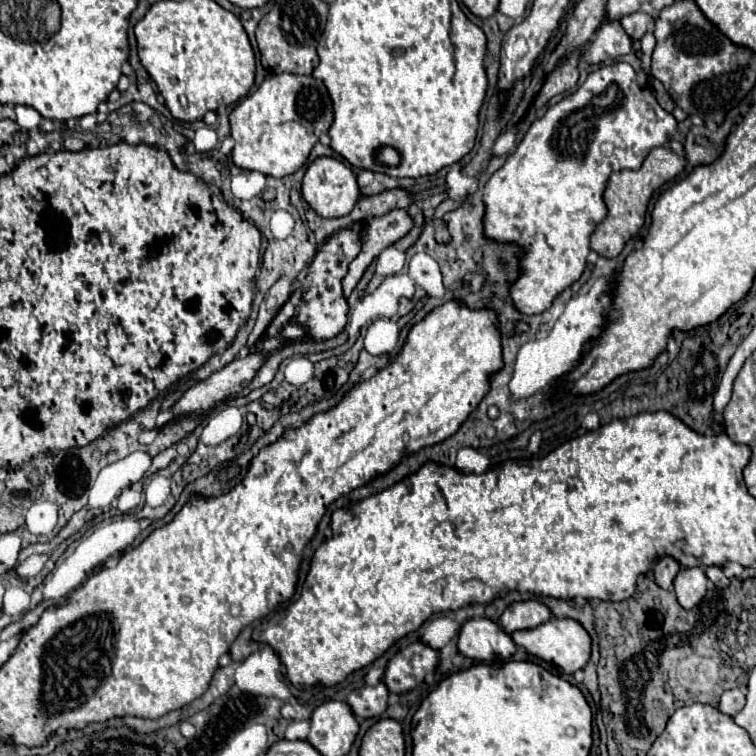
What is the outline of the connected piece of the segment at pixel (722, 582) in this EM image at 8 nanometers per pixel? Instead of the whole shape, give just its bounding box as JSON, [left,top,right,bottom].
[705,567,729,589]

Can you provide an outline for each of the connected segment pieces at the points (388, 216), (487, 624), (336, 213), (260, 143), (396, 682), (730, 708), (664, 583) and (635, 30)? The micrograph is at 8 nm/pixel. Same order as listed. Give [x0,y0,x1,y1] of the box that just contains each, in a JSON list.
[[343,209,413,299],[457,619,517,663],[301,157,361,217],[229,73,333,177],[383,643,437,693],[719,689,745,717],[653,557,681,591],[621,11,653,39]]

